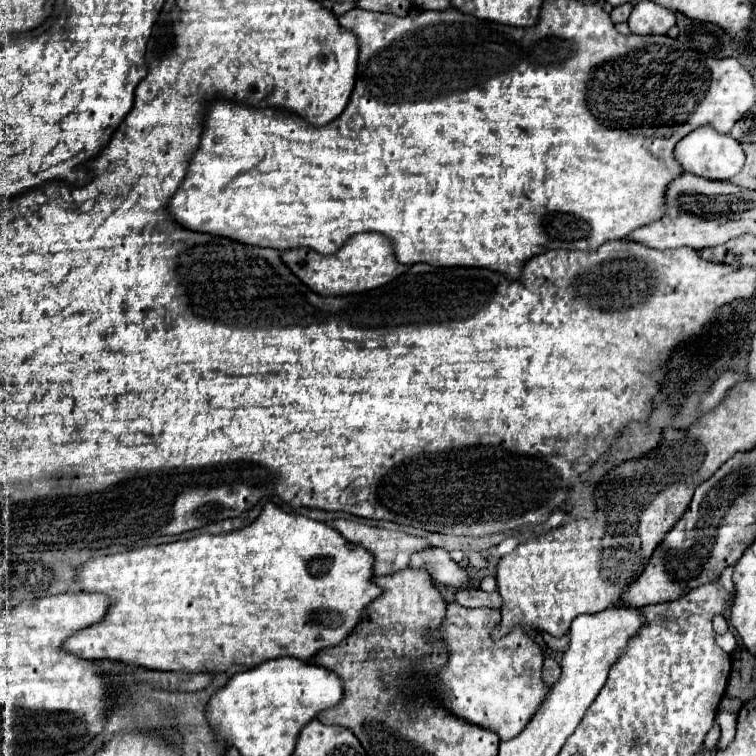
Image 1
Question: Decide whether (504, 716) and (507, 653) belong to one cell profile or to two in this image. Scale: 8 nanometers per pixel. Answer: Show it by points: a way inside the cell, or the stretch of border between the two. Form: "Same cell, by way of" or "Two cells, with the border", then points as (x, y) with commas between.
Same cell, by way of (496, 684)

